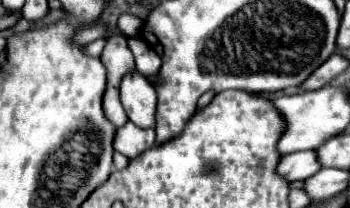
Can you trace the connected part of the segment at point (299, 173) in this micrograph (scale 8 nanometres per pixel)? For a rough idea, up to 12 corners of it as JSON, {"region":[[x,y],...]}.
{"region":[[314,151],[282,155],[276,173],[304,181],[320,169]]}

